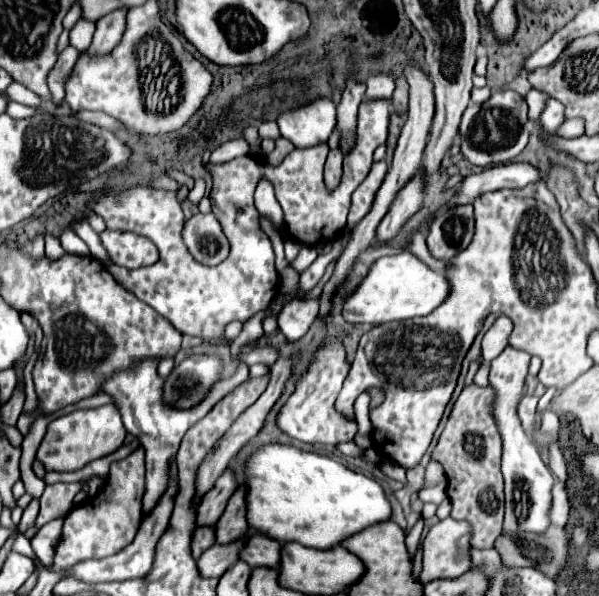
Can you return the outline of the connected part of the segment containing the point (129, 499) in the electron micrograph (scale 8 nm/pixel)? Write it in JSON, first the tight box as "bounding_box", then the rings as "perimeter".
{"bounding_box":[46,446,146,574],"perimeter":[[[138,446],[130,456],[126,456],[120,462],[112,462],[110,474],[106,478],[106,486],[102,488],[100,494],[94,498],[86,500],[84,504],[72,508],[62,526],[62,536],[60,542],[54,550],[54,564],[46,566],[50,572],[60,572],[64,574],[70,570],[74,564],[90,558],[104,558],[112,556],[124,546],[128,546],[140,528],[142,522],[142,494],[146,486],[145,451],[142,446]]]}

